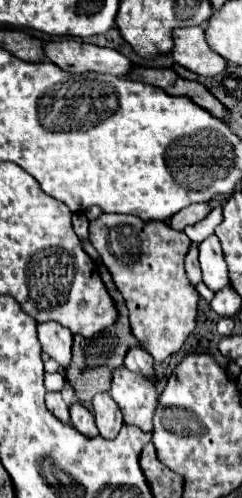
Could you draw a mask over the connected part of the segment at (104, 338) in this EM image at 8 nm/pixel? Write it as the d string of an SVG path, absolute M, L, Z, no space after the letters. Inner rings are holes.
M98 266L98 272L102 276L102 282L108 290L108 294L112 296L116 308L118 308L118 318L116 322L106 328L104 332L92 336L92 338L82 338L82 336L74 336L74 348L72 348L72 364L70 368L66 370L66 378L70 382L70 386L76 390L76 396L82 400L82 402L90 402L94 394L98 392L106 392L110 388L110 382L112 382L112 372L116 368L120 368L124 364L124 358L128 354L128 350L132 346L136 346L138 342L134 340L132 332L130 332L130 324L128 324L128 310L126 310L126 304L124 304L124 298L122 294L116 290L112 278L110 278L110 272L106 270L106 266Z

